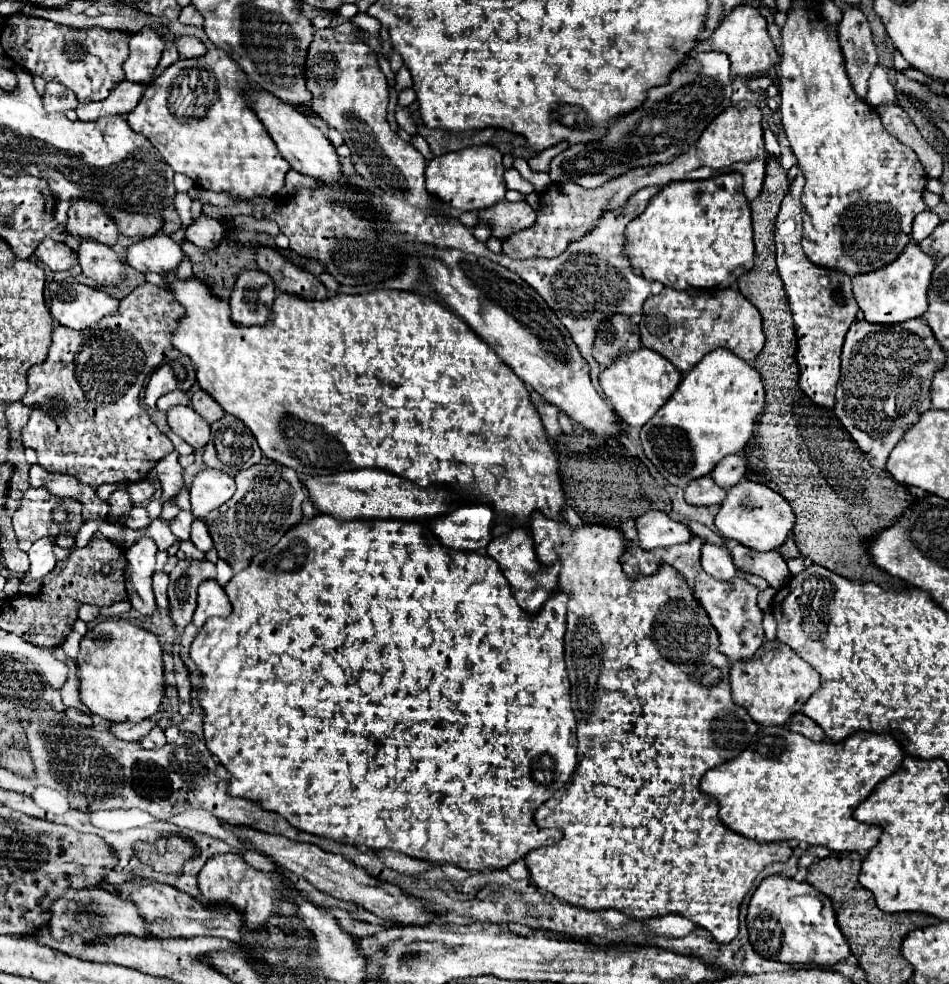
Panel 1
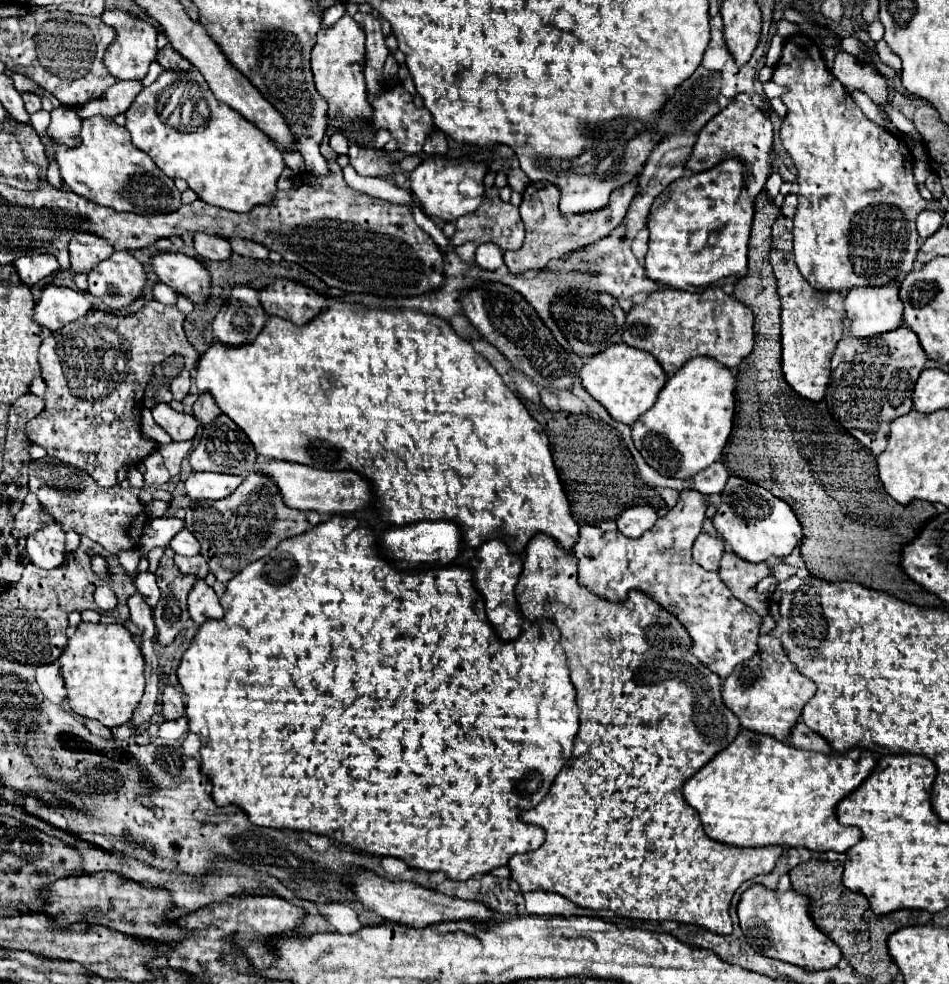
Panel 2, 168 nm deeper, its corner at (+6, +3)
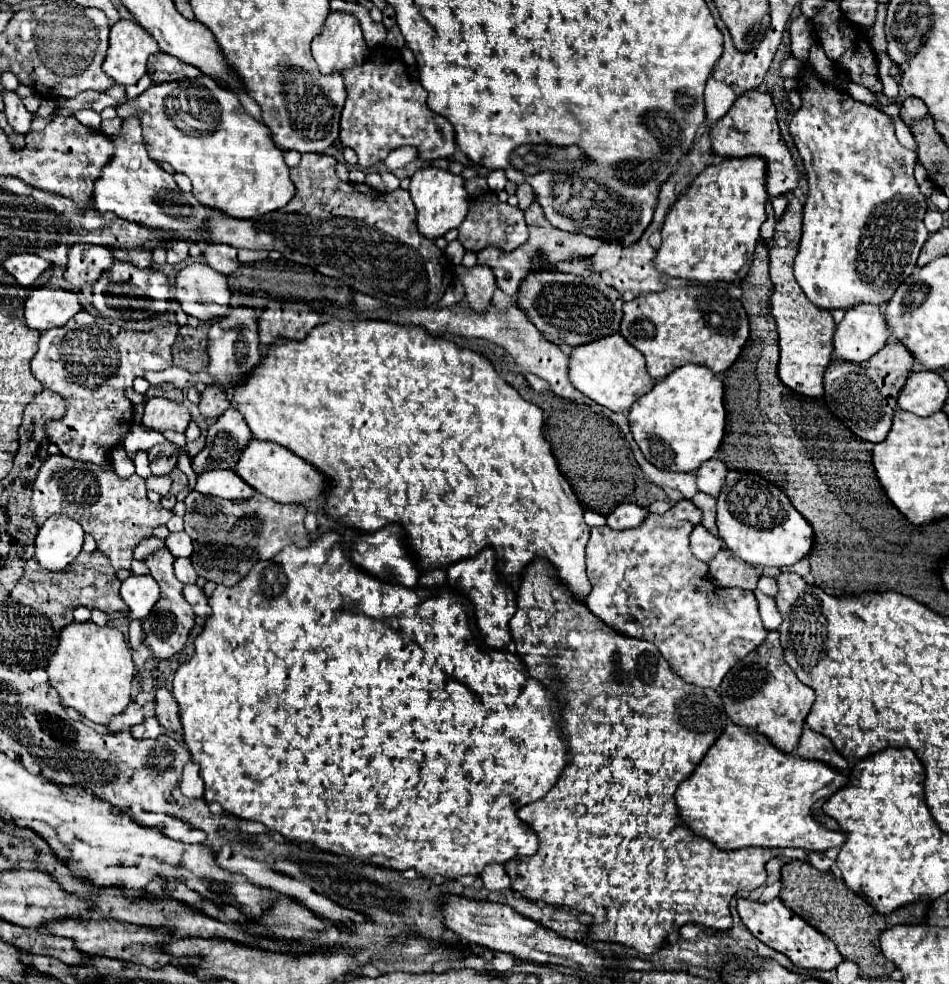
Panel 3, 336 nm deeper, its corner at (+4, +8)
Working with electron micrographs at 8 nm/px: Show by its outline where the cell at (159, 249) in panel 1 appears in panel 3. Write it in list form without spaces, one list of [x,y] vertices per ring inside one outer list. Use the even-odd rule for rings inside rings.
[[[191,264],[175,278],[175,300],[189,316],[195,316],[197,306],[203,304],[229,306],[229,298],[227,280],[207,264]]]

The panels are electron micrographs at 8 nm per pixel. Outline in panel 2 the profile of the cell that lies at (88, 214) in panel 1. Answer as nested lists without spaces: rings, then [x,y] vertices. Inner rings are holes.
[[[73,233],[69,241],[71,267],[79,273],[89,273],[99,261],[111,257],[113,251],[113,245],[95,233]]]

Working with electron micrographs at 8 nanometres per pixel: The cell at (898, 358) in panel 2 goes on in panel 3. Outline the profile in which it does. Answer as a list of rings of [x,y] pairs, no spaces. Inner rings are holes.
[[[889,340],[871,360],[863,364],[835,362],[825,370],[825,402],[847,424],[847,428],[867,442],[883,442],[891,430],[891,420],[897,408],[897,396],[911,374],[915,360],[907,348]]]

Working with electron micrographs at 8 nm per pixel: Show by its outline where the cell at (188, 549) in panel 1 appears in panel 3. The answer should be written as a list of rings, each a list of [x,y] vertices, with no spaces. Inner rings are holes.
[[[177,558],[175,560],[175,576],[183,584],[195,584],[197,572],[195,572],[195,568],[193,568],[189,558]]]

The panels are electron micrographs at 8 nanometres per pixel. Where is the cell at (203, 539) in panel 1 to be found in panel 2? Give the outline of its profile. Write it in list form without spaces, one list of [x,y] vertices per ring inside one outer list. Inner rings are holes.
[[[181,529],[169,543],[169,547],[175,551],[175,553],[181,553],[181,555],[197,555],[199,553],[199,545],[197,545],[197,539],[193,537],[193,533],[189,529]]]

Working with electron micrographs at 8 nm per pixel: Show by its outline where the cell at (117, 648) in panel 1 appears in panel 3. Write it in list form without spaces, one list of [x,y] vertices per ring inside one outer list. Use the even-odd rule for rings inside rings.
[[[73,622],[61,630],[59,646],[49,660],[47,674],[49,686],[59,692],[63,706],[75,708],[95,724],[109,724],[109,720],[123,712],[131,702],[135,664],[131,660],[131,650],[117,628],[101,628],[93,622]]]

